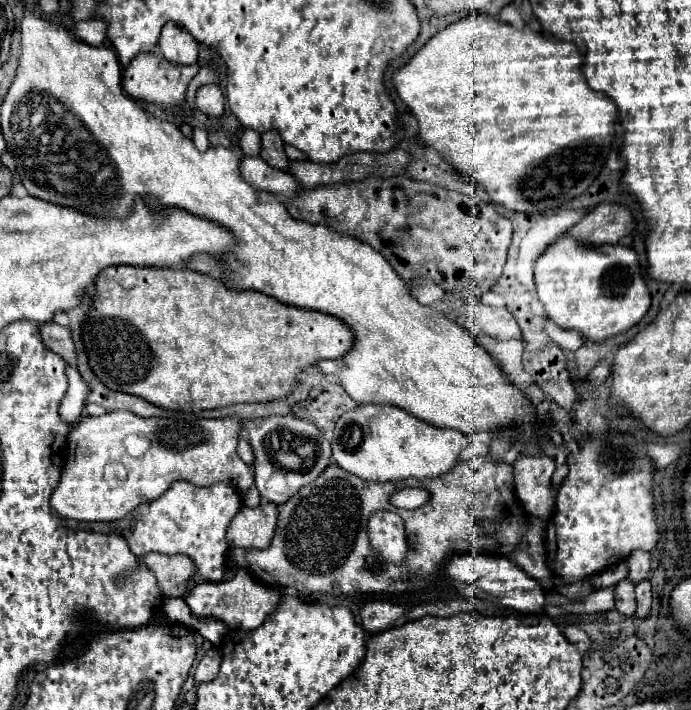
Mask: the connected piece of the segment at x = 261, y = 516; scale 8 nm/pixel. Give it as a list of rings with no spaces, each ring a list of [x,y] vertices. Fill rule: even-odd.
[[[264,502],[256,508],[242,508],[228,526],[228,544],[238,548],[266,548],[276,534],[278,510],[274,504]]]

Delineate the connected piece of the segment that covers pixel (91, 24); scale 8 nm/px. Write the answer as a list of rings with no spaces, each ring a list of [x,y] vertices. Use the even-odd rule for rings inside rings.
[[[90,18],[78,22],[74,34],[92,46],[102,46],[102,42],[106,40],[106,22],[102,18]]]

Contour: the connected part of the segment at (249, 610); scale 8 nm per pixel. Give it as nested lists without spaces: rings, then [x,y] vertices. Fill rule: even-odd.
[[[238,568],[236,576],[228,582],[202,582],[202,584],[198,584],[188,594],[186,604],[190,606],[190,610],[196,618],[216,618],[216,620],[224,622],[228,628],[254,630],[266,620],[268,614],[272,614],[276,610],[278,600],[280,600],[280,592],[276,588],[270,588],[270,586],[256,582],[246,568]]]

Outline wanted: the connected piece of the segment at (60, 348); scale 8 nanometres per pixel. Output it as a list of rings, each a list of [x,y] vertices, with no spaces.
[[[48,322],[40,326],[40,334],[44,344],[54,350],[56,354],[60,354],[70,366],[76,366],[76,348],[74,348],[74,338],[70,328],[60,326],[56,322]]]

